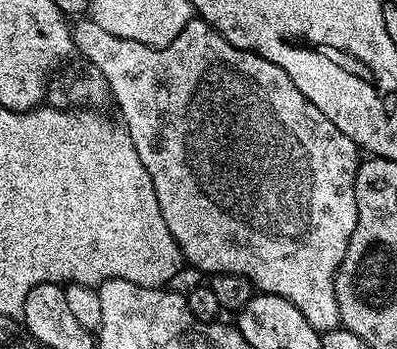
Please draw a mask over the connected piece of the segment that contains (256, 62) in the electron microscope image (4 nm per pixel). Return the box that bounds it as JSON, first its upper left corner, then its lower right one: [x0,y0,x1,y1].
[70,16,361,332]

